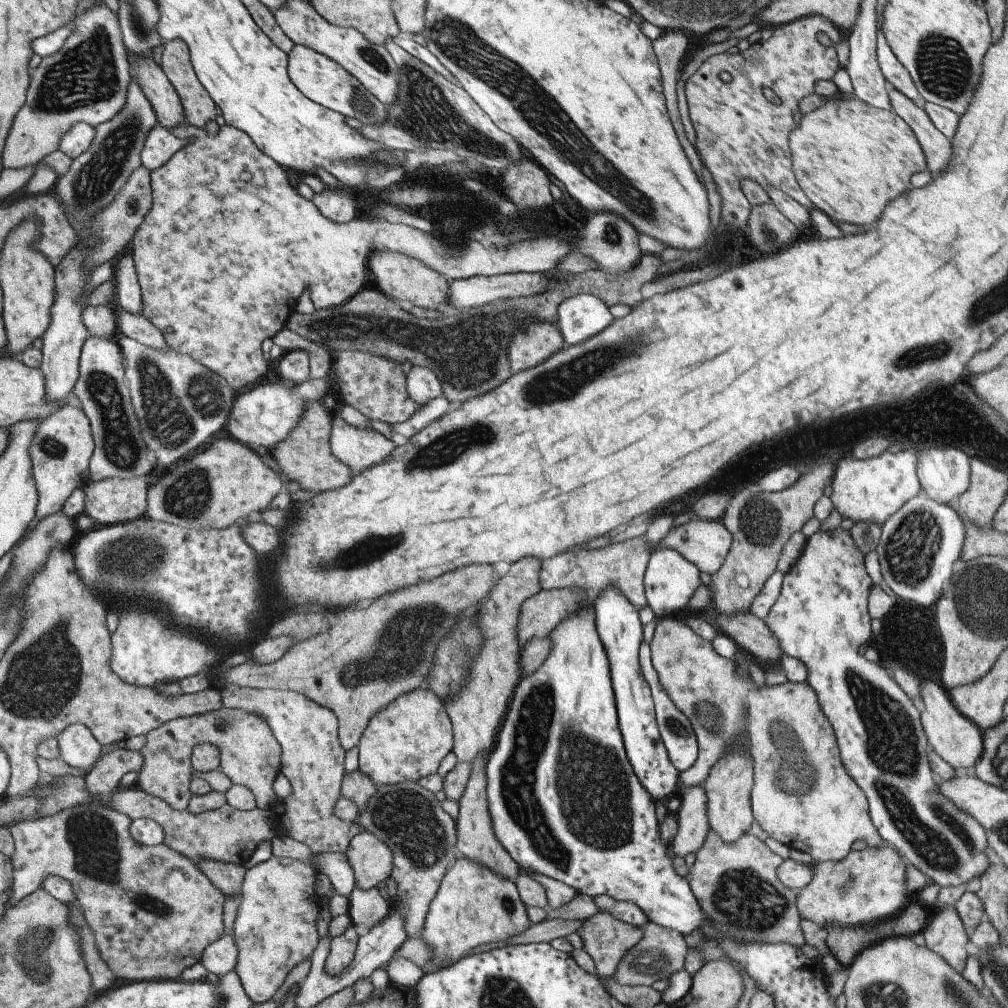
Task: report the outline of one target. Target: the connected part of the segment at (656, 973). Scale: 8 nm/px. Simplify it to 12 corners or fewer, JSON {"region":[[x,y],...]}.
{"region":[[647,921],[621,957],[620,985],[651,986],[684,968],[676,930]]}

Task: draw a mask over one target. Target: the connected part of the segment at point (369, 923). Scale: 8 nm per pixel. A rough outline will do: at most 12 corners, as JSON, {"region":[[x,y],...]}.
{"region":[[377,887],[348,894],[351,924],[373,928],[390,912]]}

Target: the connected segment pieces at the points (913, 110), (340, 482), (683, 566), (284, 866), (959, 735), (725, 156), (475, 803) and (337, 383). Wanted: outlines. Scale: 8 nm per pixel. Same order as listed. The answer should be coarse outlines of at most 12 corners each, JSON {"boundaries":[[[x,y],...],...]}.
{"boundaries":[[[889,88],[891,112],[915,135],[930,176],[951,158],[949,139],[922,108]],[[307,401],[269,449],[279,472],[315,493],[350,468],[329,450],[331,413]],[[653,551],[642,586],[655,619],[687,610],[700,570]],[[309,864],[247,869],[235,974],[259,1004],[318,940]],[[919,682],[929,748],[951,768],[982,755],[982,733],[941,684]],[[816,14],[686,78],[693,148],[746,228],[742,179],[815,208],[788,136],[838,70]],[[485,752],[458,804],[456,850],[499,876],[519,868],[492,829]],[[334,352],[333,390],[369,420],[405,422],[422,407],[397,361]]]}

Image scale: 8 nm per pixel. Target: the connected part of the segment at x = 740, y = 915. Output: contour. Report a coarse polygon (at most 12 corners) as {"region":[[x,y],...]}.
{"region":[[709,830],[688,885],[738,943],[800,947],[784,861],[751,832]]}

